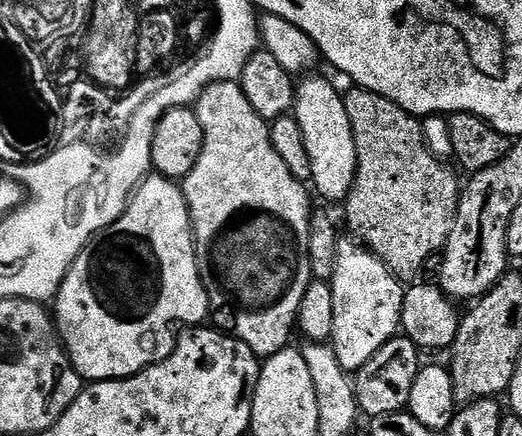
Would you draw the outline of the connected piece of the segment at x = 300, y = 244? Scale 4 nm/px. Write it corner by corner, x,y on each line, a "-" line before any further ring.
222,81
221,83
211,83
209,87
205,87
204,92
196,99
194,110
198,117
198,125
202,125
204,148
198,157
198,165
194,165
191,173
182,180
182,190
190,213
190,221
192,222
192,240
196,242
196,260
200,266
200,276
208,294
210,319
219,330
231,333
246,345
250,345
250,349
256,356
267,357
283,351
285,347
293,342
292,331
294,335
297,330
298,305
302,305
303,294
306,293
306,289
310,284
314,282
312,270
310,269
310,229
308,228
314,204
308,200
309,188
301,180
295,179
290,173
290,169
286,169
282,157
278,157
278,153
274,150
274,145
270,141
269,120
258,117
258,113
254,113
254,108
251,107
250,101
246,101
246,93
242,93
239,82

